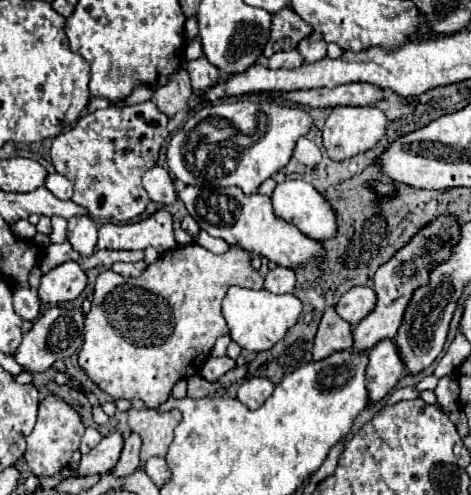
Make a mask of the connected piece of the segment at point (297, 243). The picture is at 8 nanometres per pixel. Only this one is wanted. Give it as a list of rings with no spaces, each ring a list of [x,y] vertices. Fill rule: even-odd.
[[[188,185],[180,191],[180,199],[184,201],[188,213],[198,221],[200,229],[224,239],[228,245],[238,245],[248,253],[262,255],[280,267],[298,269],[310,259],[322,261],[322,257],[326,257],[326,249],[322,249],[320,241],[306,237],[298,227],[282,221],[282,217],[276,217],[268,195],[244,195],[238,187],[200,189]]]

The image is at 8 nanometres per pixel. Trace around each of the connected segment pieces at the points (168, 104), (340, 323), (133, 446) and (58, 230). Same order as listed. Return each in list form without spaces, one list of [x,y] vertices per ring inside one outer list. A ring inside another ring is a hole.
[[[182,63],[182,69],[178,69],[178,73],[174,73],[174,77],[170,77],[170,81],[164,87],[158,87],[150,101],[162,113],[172,117],[178,111],[190,109],[190,97],[192,97],[190,75],[186,71],[186,63]]]
[[[330,307],[326,309],[320,325],[318,325],[318,333],[314,340],[312,359],[320,361],[324,357],[328,357],[334,351],[344,351],[350,349],[354,343],[352,339],[352,325],[348,321],[344,321],[342,317],[338,317],[336,309]]]
[[[132,433],[128,439],[124,439],[124,449],[118,459],[118,465],[110,471],[114,477],[126,477],[132,475],[142,463],[140,463],[140,437]]]
[[[52,217],[52,233],[48,235],[50,243],[64,243],[66,241],[66,219]]]

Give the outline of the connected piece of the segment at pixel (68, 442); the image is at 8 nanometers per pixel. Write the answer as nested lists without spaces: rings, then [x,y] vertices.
[[[50,395],[40,403],[38,409],[38,421],[36,427],[32,429],[32,433],[26,437],[26,461],[32,469],[34,475],[54,475],[58,473],[62,467],[66,467],[72,459],[72,453],[80,447],[80,439],[84,435],[84,425],[80,419],[80,413],[70,407],[68,403],[64,403],[62,399]]]

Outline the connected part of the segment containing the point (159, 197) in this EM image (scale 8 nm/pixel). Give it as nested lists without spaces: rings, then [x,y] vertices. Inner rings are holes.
[[[160,165],[156,167],[150,167],[146,173],[144,173],[144,189],[148,193],[148,197],[154,201],[154,203],[160,203],[160,205],[170,205],[176,201],[176,191],[174,191],[174,185],[172,185],[172,177],[168,175],[168,171]]]

